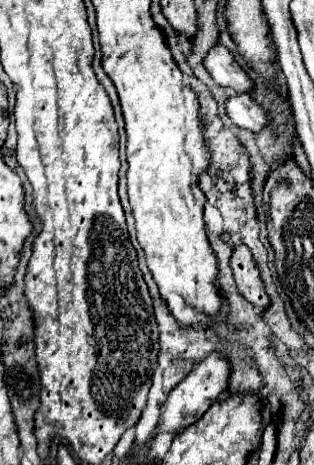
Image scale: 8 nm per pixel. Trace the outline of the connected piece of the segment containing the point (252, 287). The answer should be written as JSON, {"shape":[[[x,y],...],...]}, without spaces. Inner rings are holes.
{"shape":[[[236,244],[234,246],[232,258],[230,258],[230,268],[234,272],[234,280],[236,280],[238,292],[248,302],[252,302],[254,306],[266,308],[268,306],[268,294],[264,290],[258,266],[256,266],[248,246],[244,246],[244,244]]]}

